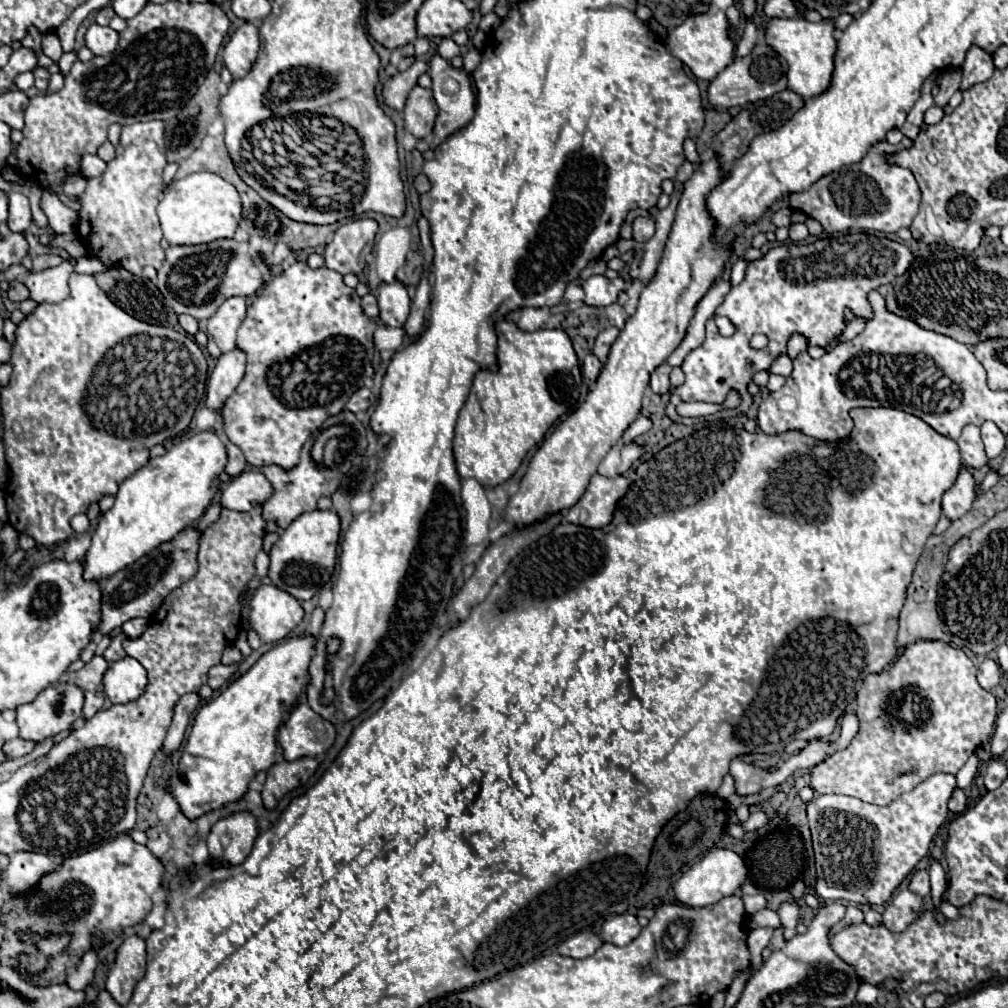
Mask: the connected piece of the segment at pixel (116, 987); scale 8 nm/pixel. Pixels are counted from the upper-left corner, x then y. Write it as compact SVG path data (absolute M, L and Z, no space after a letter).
M126 936L116 952L116 964L106 978L106 990L112 994L116 1004L128 1004L128 996L132 996L136 980L145 974L146 962L145 940Z

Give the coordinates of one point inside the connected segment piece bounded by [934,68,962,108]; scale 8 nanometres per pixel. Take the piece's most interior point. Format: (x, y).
(950, 81)

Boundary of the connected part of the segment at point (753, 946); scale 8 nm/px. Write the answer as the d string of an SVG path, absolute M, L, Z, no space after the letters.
M756 928L748 936L748 950L752 956L752 966L756 970L762 966L762 950L768 946L772 932L774 932L772 928Z

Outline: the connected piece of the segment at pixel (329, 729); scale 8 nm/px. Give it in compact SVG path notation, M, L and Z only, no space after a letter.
M300 702L290 718L280 726L278 742L286 760L298 760L304 756L324 754L334 744L334 736L334 726L312 712L306 702Z

